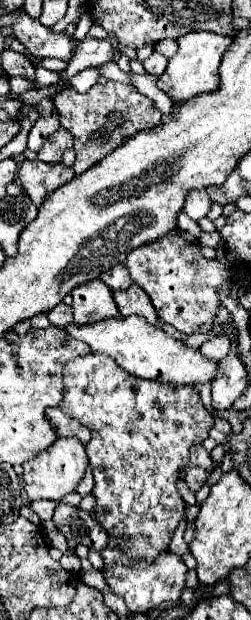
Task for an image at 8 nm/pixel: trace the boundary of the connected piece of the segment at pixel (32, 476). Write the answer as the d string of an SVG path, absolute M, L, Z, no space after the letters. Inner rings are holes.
M66 437L66 439L58 439L56 443L52 443L48 447L48 451L40 451L34 459L26 461L24 467L24 489L30 497L30 501L36 499L52 499L52 501L60 501L64 495L72 493L78 485L78 481L84 477L88 465L88 457L84 451L84 445L78 439Z

